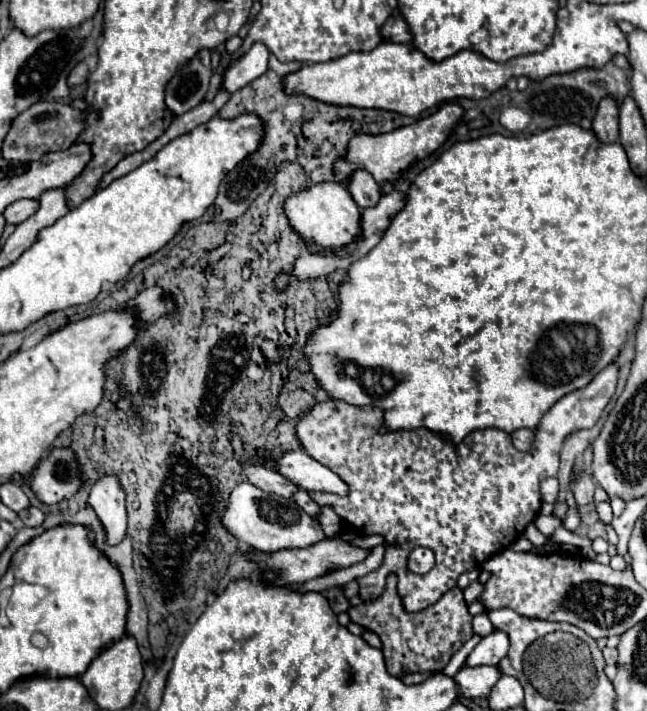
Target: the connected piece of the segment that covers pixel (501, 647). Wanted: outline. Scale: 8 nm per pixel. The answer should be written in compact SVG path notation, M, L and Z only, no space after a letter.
M493 632L485 636L467 656L465 666L497 666L499 660L507 654L509 638L503 632Z

